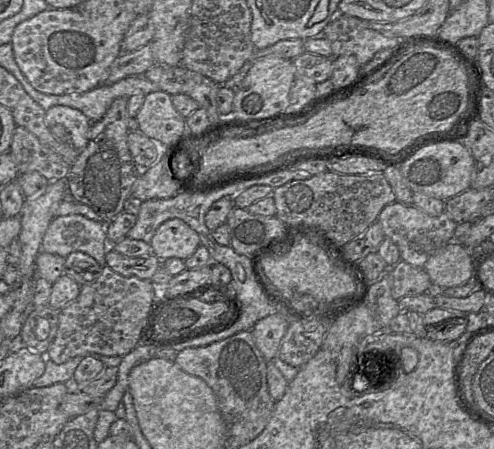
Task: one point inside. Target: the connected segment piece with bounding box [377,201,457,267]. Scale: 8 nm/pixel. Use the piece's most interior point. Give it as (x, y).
(417, 235)

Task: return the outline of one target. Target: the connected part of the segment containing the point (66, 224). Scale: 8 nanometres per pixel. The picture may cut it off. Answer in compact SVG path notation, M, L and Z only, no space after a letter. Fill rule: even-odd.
M80 214L54 217L40 246L40 252L64 258L72 252L83 252L94 258L101 267L106 266L105 255L108 249L106 224Z

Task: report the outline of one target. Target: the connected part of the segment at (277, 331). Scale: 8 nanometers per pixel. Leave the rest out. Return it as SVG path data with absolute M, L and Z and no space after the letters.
M280 313L259 320L251 329L254 342L267 361L278 356L282 339L288 328L288 318Z

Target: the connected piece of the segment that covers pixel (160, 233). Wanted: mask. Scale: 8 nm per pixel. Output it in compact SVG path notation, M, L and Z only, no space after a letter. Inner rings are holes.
M174 218L158 227L149 244L161 261L173 257L185 261L200 246L200 237L183 220Z

